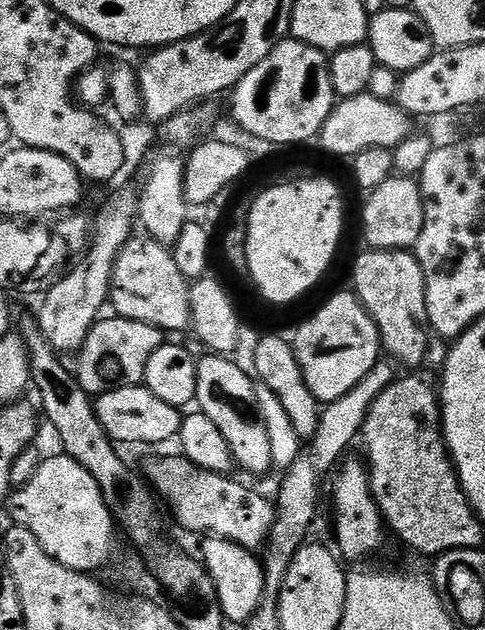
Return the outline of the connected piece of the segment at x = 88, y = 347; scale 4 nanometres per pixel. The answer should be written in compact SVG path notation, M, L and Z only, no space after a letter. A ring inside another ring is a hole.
M117 317L99 318L88 333L82 350L77 352L76 378L86 394L97 397L115 391L140 387L146 382L148 360L164 342L164 332L156 325L144 325L144 321L132 321Z

